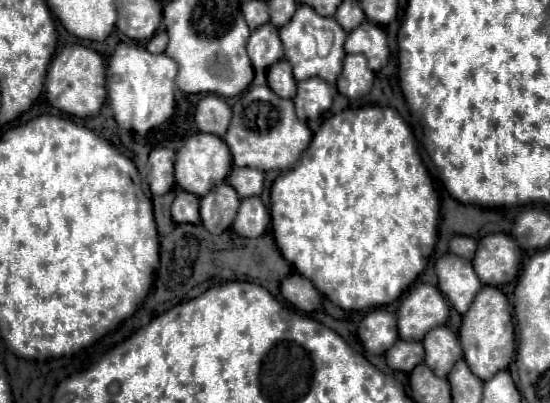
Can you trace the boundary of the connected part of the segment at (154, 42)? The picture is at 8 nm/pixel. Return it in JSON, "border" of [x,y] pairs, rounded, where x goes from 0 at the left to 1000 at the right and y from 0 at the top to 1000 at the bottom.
{"border":[[[285,79],[271,104],[267,104],[267,124],[278,134],[293,134],[304,119],[304,84],[300,79]]]}

